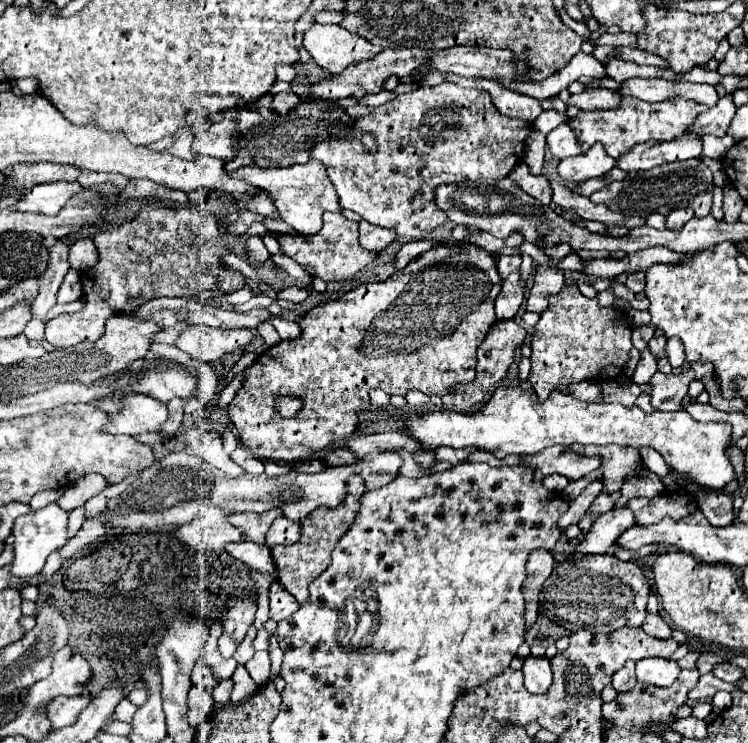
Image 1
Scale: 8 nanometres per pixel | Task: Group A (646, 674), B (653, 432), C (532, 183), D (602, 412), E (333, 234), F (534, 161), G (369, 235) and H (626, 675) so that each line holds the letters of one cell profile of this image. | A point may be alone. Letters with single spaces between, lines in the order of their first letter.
A
B D
C
E
F
G
H

